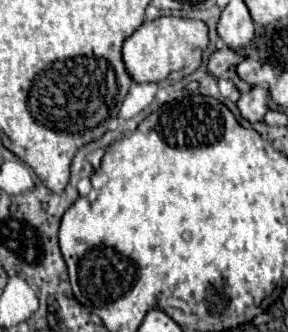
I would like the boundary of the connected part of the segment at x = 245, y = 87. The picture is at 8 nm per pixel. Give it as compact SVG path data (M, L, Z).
M225 48L225 50L217 50L209 56L209 62L207 62L207 70L211 76L215 78L227 78L235 84L235 88L239 92L249 92L251 86L243 80L239 80L239 76L235 76L235 64L239 64L239 56L235 50L231 48Z

